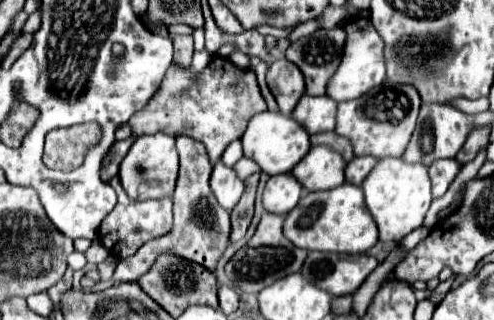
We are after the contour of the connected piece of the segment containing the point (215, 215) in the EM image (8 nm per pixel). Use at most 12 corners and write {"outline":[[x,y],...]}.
{"outline":[[176,139],[174,227],[122,259],[136,281],[162,251],[214,271],[230,245],[230,213],[210,189],[200,141]]}

